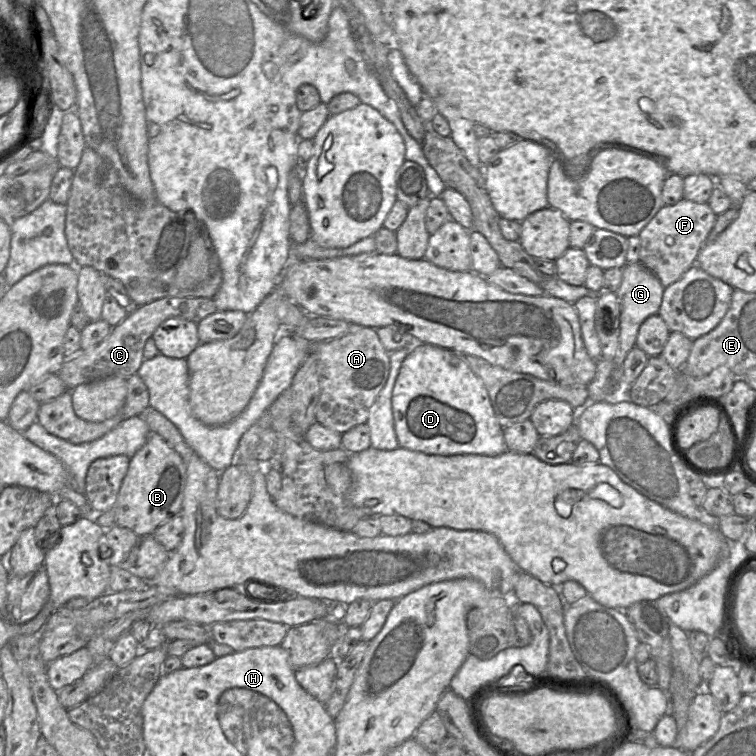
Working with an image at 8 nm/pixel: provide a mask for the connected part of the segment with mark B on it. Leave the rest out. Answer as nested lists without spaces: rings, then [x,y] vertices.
[[[150,431],[145,444],[129,459],[114,505],[115,525],[128,528],[139,537],[152,535],[159,525],[181,514],[185,484],[186,468],[180,455],[159,434]]]

